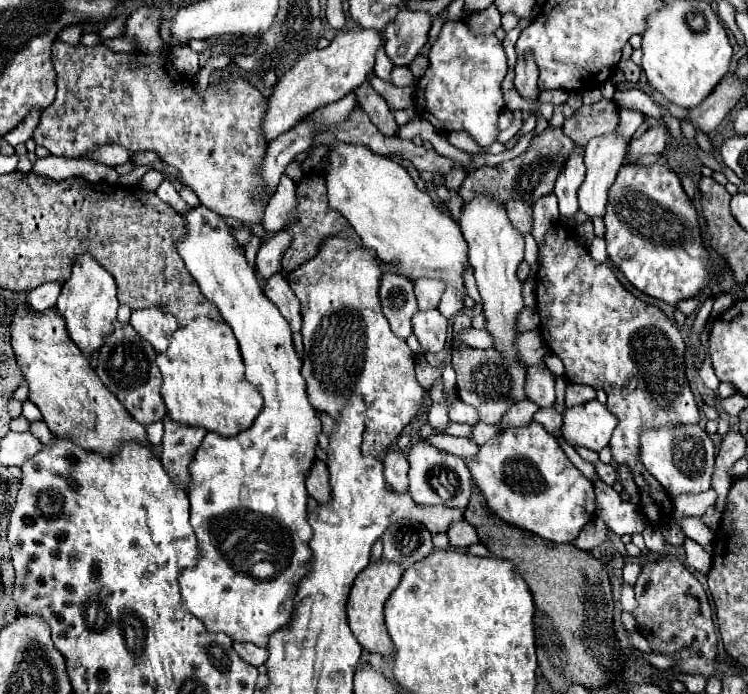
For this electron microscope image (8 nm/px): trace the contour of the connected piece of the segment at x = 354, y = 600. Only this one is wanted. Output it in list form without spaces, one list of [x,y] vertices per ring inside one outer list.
[[[375,561],[369,563],[355,579],[351,593],[349,593],[349,601],[347,601],[347,617],[349,617],[349,627],[353,631],[353,635],[357,637],[357,641],[361,643],[363,649],[371,651],[371,653],[379,653],[379,655],[391,655],[393,653],[393,643],[391,637],[387,635],[385,629],[385,619],[383,619],[383,605],[389,599],[389,595],[393,593],[393,589],[399,585],[403,575],[403,567],[399,567],[397,563],[391,561]]]

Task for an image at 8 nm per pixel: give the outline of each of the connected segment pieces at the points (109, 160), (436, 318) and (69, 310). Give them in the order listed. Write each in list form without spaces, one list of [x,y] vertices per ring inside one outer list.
[[[103,145],[95,153],[89,153],[87,157],[101,161],[105,165],[113,165],[113,167],[131,161],[131,153],[125,147],[119,147],[119,145]]]
[[[417,311],[413,315],[413,333],[419,339],[423,353],[439,353],[445,349],[449,321],[437,311]]]
[[[79,255],[73,265],[69,281],[63,283],[61,287],[55,311],[65,319],[65,329],[69,331],[69,337],[85,357],[89,357],[95,349],[103,347],[105,337],[113,331],[117,307],[119,301],[117,301],[115,279],[91,255]]]

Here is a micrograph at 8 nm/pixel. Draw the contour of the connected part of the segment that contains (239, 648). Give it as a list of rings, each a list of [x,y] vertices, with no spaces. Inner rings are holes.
[[[235,643],[233,647],[235,647],[235,651],[239,653],[239,657],[243,661],[247,661],[247,663],[251,663],[255,667],[263,665],[267,661],[267,655],[269,655],[267,649],[261,649],[261,647],[253,645],[253,643]]]

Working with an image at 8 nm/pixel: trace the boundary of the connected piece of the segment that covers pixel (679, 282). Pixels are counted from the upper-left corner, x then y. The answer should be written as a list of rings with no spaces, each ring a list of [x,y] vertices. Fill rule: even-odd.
[[[663,163],[653,165],[621,165],[615,183],[609,189],[607,213],[603,217],[607,233],[605,241],[609,245],[609,259],[623,271],[623,275],[643,293],[657,297],[665,303],[679,303],[683,299],[703,295],[703,289],[711,283],[715,273],[713,261],[701,245],[701,233],[697,223],[697,211],[689,197],[685,195],[681,181],[675,171]]]

